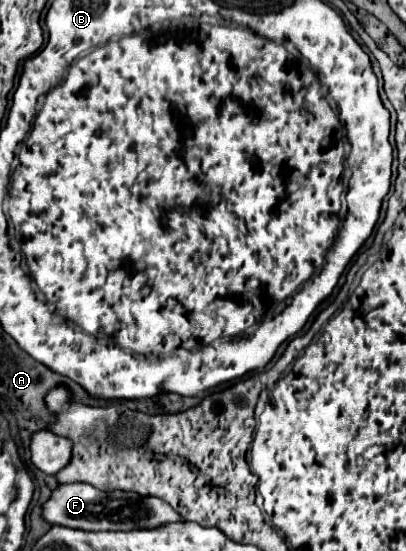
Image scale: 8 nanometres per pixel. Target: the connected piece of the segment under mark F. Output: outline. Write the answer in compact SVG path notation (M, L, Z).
M61 484L49 502L43 504L43 516L51 524L79 528L79 530L145 530L159 528L173 522L185 522L165 500L143 498L135 492L103 492L89 484Z

